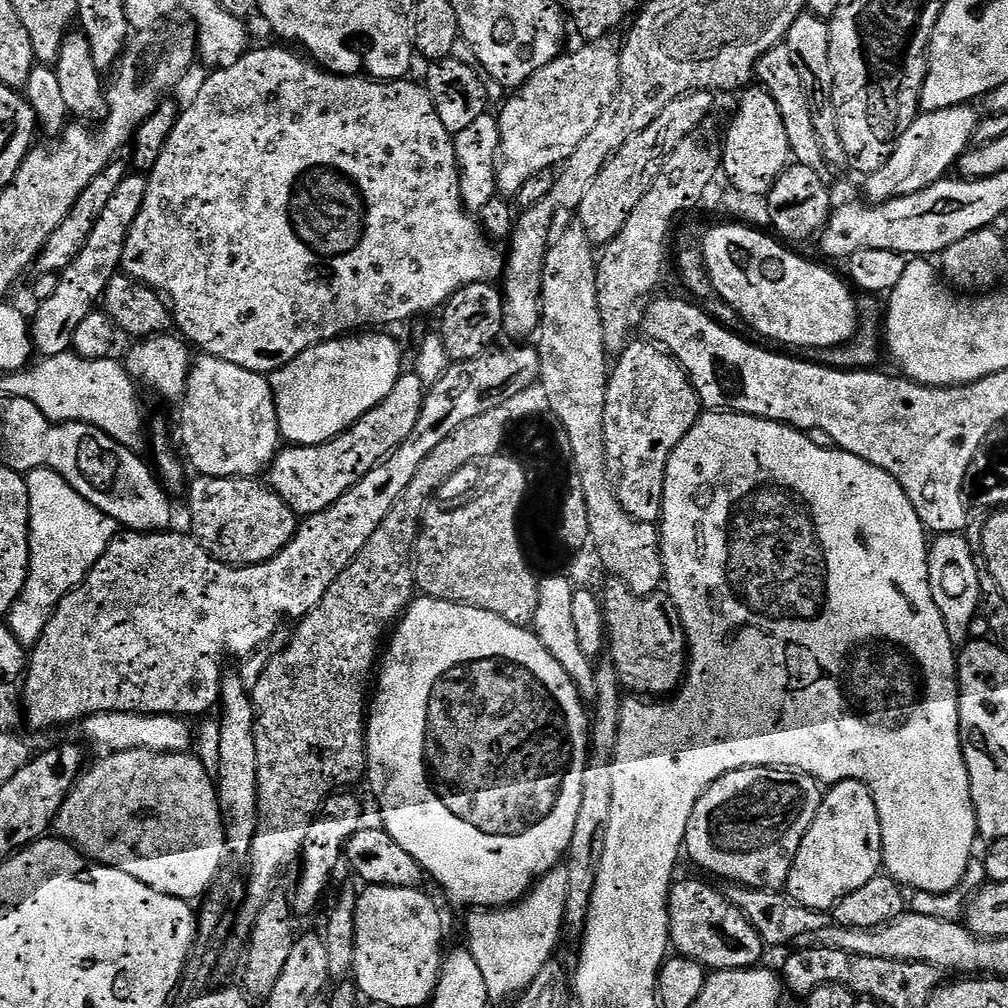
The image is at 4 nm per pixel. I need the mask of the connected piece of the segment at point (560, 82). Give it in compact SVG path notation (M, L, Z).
M596 42L593 43L591 46L584 47L588 48L580 48L577 50L577 52L570 53L571 51L569 51L567 54L561 54L554 63L552 63L550 66L546 66L542 70L538 70L538 74L534 74L532 77L530 77L530 79L527 80L525 84L521 86L521 88L515 89L514 94L509 95L507 99L503 101L502 107L504 107L504 109L502 109L501 112L498 112L498 123L500 125L500 154L498 157L498 163L496 165L496 187L501 193L503 193L505 197L516 198L519 194L519 191L522 190L522 186L525 186L526 182L529 182L530 178L534 178L542 171L555 169L557 166L563 165L564 161L570 158L570 154L574 154L574 150L578 150L578 145L580 145L580 143L582 142L582 138L586 138L586 134L590 134L590 130L594 130L595 124L598 123L598 118L602 118L603 112L606 111L606 106L610 106L610 102L614 102L614 98L617 96L617 91L620 89L621 82L621 62L619 47L617 45L611 47L610 45L608 45L608 42Z

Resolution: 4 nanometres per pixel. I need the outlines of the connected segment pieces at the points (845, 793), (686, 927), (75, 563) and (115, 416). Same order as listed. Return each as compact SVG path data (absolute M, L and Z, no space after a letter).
M843 780L831 785L810 826L788 875L786 896L791 903L813 914L831 913L842 898L862 890L866 882L881 875L884 863L882 826L878 806L870 790L857 780Z
M677 879L672 886L672 892L668 895L668 939L676 956L685 956L703 964L705 969L712 972L735 972L737 968L754 968L761 963L760 960L766 953L764 939L750 926L750 922L732 905L731 899L724 896L716 888L703 884L700 880Z
M35 468L27 473L30 514L28 515L28 577L20 597L12 603L6 623L14 638L25 646L35 646L52 612L68 592L73 592L88 577L102 558L108 544L118 534L114 518L91 508L58 473Z
M72 350L41 359L40 365L20 372L16 392L32 392L30 402L42 410L47 420L69 424L89 424L106 431L102 424L134 424L142 419L140 404L136 401L136 388L127 367L115 358L87 360Z

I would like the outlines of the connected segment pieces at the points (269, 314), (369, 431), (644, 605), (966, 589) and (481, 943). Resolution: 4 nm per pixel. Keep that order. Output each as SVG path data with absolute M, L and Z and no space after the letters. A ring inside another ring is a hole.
M256 48L244 53L244 57L234 66L215 69L212 77L196 92L196 97L188 104L188 109L181 111L176 119L176 125L169 134L165 144L161 148L157 164L147 173L146 198L142 202L142 210L138 210L138 218L134 218L134 226L124 243L124 262L122 265L123 275L148 285L163 294L174 317L175 327L180 327L180 332L192 344L200 347L201 353L222 358L226 362L234 362L234 366L242 366L242 370L271 374L278 371L282 366L289 364L298 354L302 354L308 348L316 344L325 344L328 340L339 340L341 336L355 333L357 330L368 330L373 326L384 326L380 324L400 324L411 316L420 316L423 312L432 312L447 304L448 300L460 288L468 284L486 284L496 282L503 277L504 265L506 263L502 252L497 245L489 240L480 227L477 217L467 211L460 197L460 168L456 164L456 145L453 133L442 126L442 118L438 118L438 110L432 104L432 99L427 87L411 84L411 79L389 80L381 82L371 78L358 76L341 76L327 70L321 70L315 63L309 62L303 55L295 56L284 48Z
M408 370L394 382L394 390L374 410L370 410L346 431L324 444L284 446L266 469L267 487L278 493L297 517L307 518L329 508L342 498L370 470L374 470L391 452L398 450L414 430L422 414L426 385Z
M612 578L607 581L609 584L605 586L602 591L602 603L604 605L604 627L606 629L606 640L610 645L610 652L612 648L612 656L610 656L610 663L616 667L616 673L620 679L621 685L625 689L628 688L629 693L635 694L640 698L668 698L673 695L683 685L686 679L686 669L689 662L688 641L684 634L684 623L680 620L678 610L674 606L674 602L666 594L653 594L651 596L635 596L620 580Z
M940 534L935 537L931 541L930 547L928 549L928 585L930 586L930 594L934 594L934 606L938 606L938 610L942 614L942 622L946 622L946 630L950 634L950 638L952 639L953 645L956 646L963 646L968 643L970 639L970 633L968 631L972 628L972 619L977 619L978 613L981 611L982 608L982 597L980 595L980 573L982 571L981 565L978 563L976 565L976 560L972 557L972 548L970 545L964 541L965 537L960 534Z
M557 866L533 885L532 891L518 904L495 910L472 910L468 916L468 941L466 947L474 956L474 961L482 970L483 981L489 991L492 1002L519 997L542 974L542 966L557 955L556 947L560 944L560 931L565 931L564 911L566 910L566 893L570 891L570 874L567 867Z

